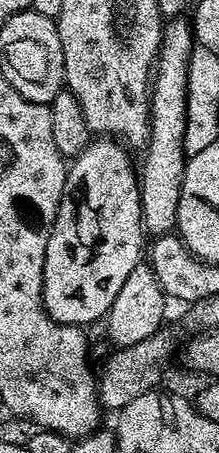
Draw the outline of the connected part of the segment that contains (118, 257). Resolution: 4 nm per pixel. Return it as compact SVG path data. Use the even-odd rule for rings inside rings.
M95 137L69 163L64 184L64 196L56 212L54 226L46 245L44 276L42 277L42 305L62 326L89 327L89 322L105 319L110 306L116 300L124 280L144 258L144 227L142 205L138 187L139 171L130 159L131 151L121 142L109 137Z

